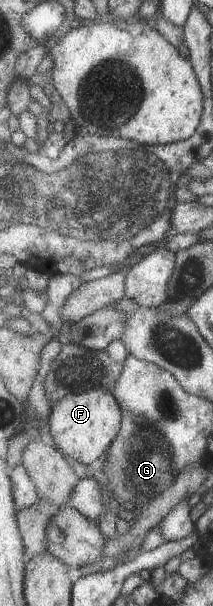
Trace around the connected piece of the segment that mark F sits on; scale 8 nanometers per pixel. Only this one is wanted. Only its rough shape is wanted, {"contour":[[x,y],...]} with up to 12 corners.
{"contour":[[106,387],[51,406],[46,436],[68,460],[92,466],[124,412]]}

